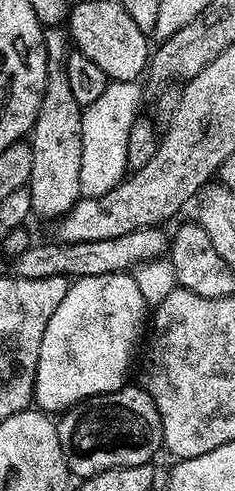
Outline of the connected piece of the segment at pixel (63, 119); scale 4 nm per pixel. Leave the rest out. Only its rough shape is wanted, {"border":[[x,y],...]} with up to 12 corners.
{"border":[[67,30],[42,34],[46,82],[28,137],[33,216],[82,196],[82,111]]}

